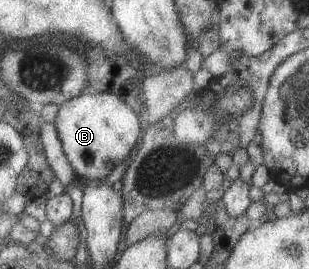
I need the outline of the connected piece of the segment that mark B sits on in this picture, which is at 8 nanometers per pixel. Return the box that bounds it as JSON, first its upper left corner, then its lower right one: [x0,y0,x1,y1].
[54,91,142,181]

